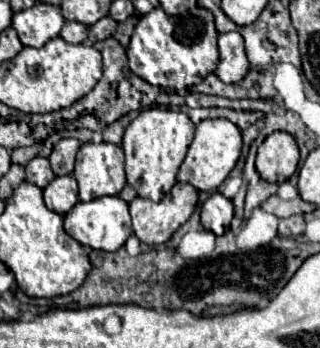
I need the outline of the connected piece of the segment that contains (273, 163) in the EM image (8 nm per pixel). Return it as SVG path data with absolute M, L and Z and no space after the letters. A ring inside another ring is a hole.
M276 131L264 139L258 147L256 169L264 181L282 183L288 181L290 175L298 167L298 145L290 133Z

